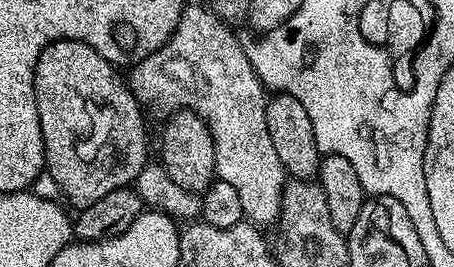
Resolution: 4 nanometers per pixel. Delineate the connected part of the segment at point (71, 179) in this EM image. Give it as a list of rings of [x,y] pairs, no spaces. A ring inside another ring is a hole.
[[[56,40],[51,42],[41,51],[39,62],[35,66],[33,93],[35,94],[35,102],[39,110],[39,126],[43,134],[47,175],[57,184],[60,195],[62,197],[65,195],[74,204],[74,209],[77,210],[99,202],[99,198],[103,198],[103,194],[111,194],[111,190],[130,187],[147,163],[147,157],[145,157],[145,120],[141,117],[143,108],[137,97],[133,95],[133,91],[129,89],[129,85],[123,79],[123,76],[120,76],[117,72],[120,71],[110,64],[109,61],[104,60],[91,45],[82,40]]]

